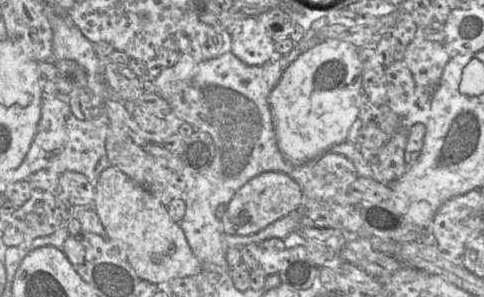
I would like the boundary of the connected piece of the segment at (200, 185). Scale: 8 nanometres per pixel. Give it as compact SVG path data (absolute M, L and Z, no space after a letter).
M326 18L314 21L304 38L295 45L293 50L283 56L275 56L263 66L249 66L240 61L231 52L226 52L218 58L196 62L191 56L181 54L177 63L164 68L156 78L157 93L164 98L172 109L172 117L177 122L187 122L197 130L211 135L214 141L214 160L211 166L195 177L190 191L184 196L186 203L185 215L179 225L193 254L206 269L223 267L230 269L225 258L226 247L223 240L221 220L215 216L220 204L228 204L234 195L252 178L265 172L280 172L290 176L299 186L304 186L314 166L314 161L295 165L289 162L280 152L269 103L269 96L280 81L286 69L303 53L313 48L313 36L328 25Z

